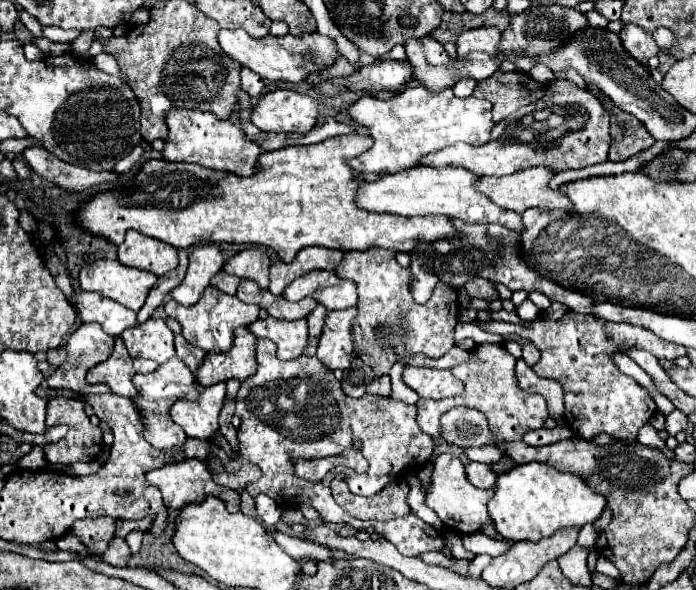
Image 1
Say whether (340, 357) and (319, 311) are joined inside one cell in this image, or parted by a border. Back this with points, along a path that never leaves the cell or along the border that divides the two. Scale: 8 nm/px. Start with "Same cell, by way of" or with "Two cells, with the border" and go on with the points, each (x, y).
Two cells, with the border (315, 357), (315, 355), (317, 354), (318, 342), (324, 329), (324, 320), (326, 319), (326, 314), (329, 311)

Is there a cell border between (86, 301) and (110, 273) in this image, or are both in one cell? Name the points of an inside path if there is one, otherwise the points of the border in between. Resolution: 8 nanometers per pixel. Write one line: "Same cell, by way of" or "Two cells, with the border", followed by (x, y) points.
Two cells, with the border (81, 291), (97, 292), (137, 313)

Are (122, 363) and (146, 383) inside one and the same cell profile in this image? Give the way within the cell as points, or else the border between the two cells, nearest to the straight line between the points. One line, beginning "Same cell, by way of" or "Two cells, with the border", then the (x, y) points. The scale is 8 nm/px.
Two cells, with the border (132, 399), (138, 395), (132, 378), (139, 373), (154, 372), (159, 365)

